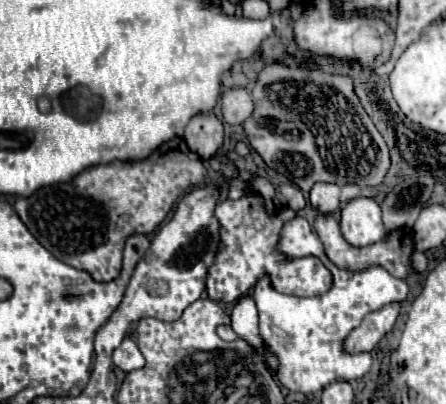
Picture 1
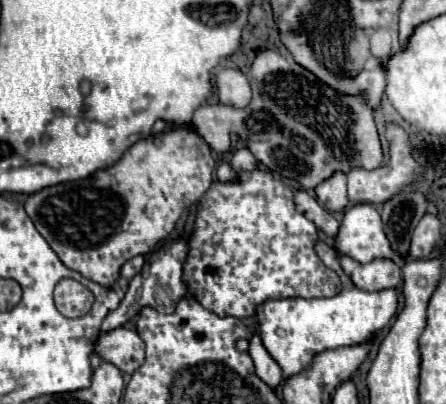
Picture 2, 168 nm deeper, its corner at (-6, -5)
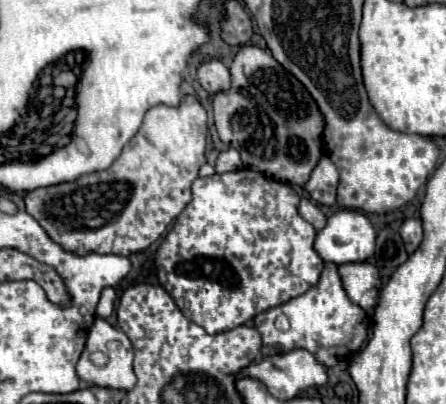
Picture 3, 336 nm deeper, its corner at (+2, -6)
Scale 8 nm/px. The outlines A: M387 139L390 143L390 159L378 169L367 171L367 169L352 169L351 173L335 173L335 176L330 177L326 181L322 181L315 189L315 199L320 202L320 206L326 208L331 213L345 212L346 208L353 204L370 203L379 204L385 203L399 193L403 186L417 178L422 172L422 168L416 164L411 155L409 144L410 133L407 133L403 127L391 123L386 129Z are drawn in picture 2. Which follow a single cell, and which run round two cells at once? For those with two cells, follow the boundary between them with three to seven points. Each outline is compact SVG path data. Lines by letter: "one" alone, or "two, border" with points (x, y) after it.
A: two, border (347, 174), (346, 196), (350, 204)

